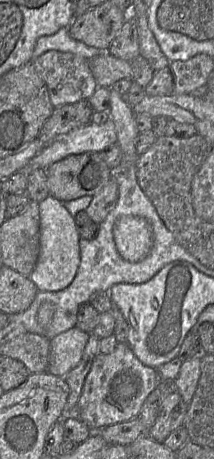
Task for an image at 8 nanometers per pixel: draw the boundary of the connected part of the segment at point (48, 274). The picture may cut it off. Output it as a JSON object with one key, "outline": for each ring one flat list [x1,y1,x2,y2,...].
{"outline":[[49,195,39,202,40,250,36,266,30,276,39,291,62,291,74,280,80,265,80,234,75,218,63,202]]}

